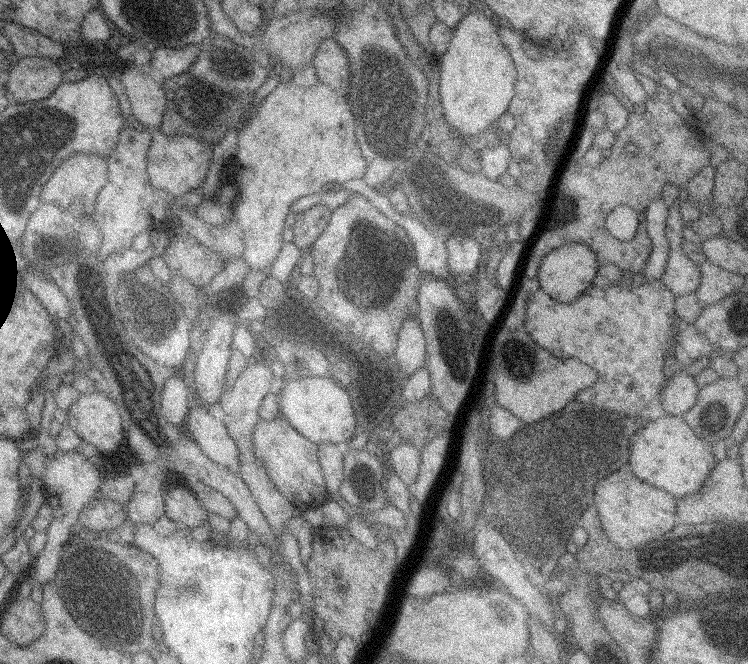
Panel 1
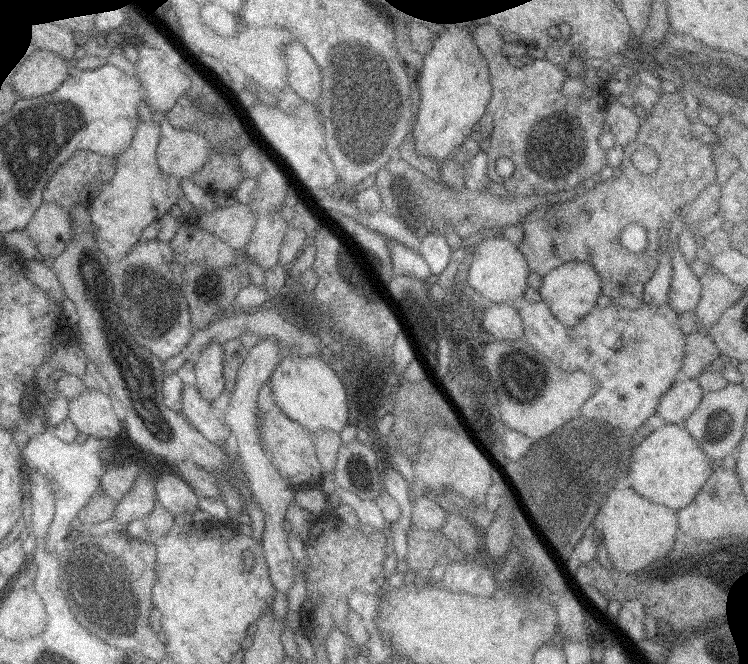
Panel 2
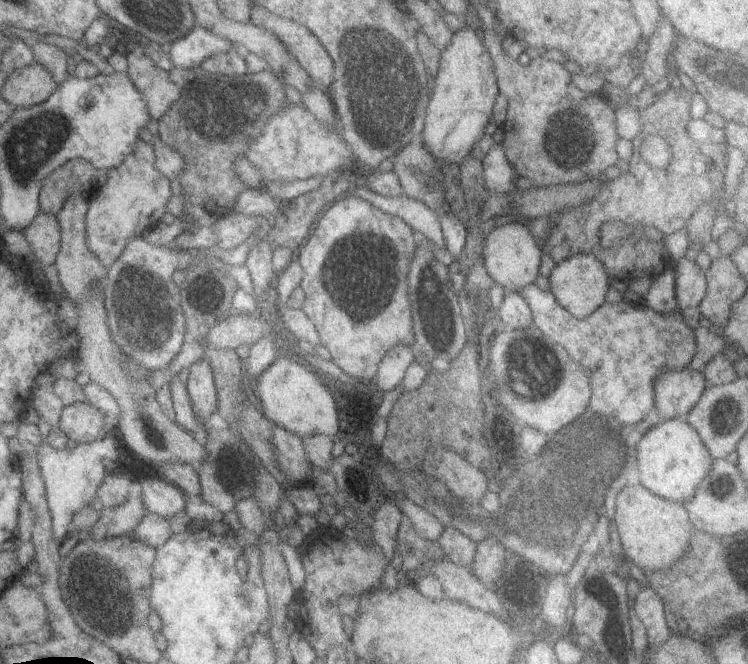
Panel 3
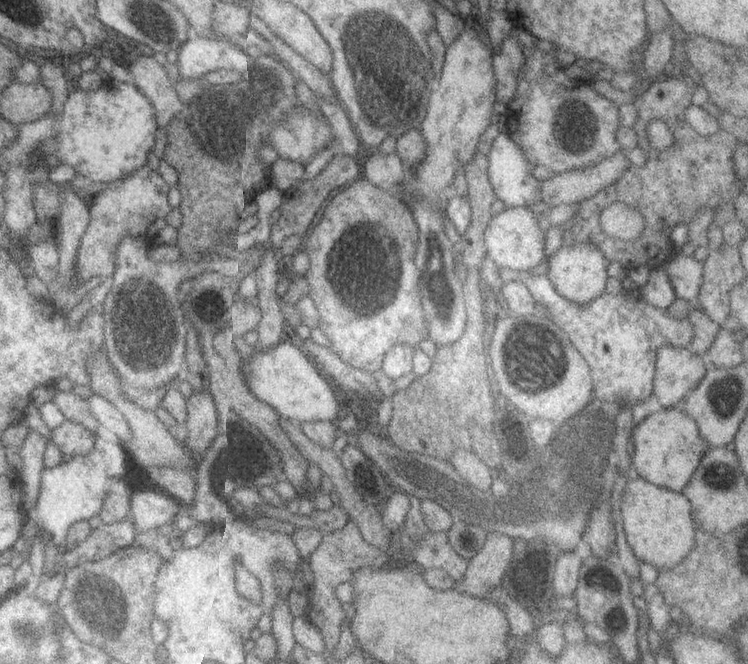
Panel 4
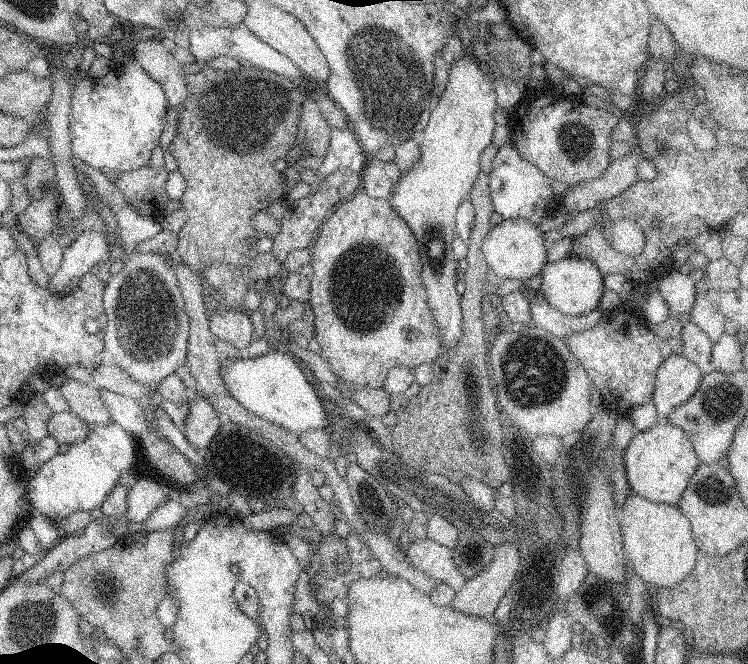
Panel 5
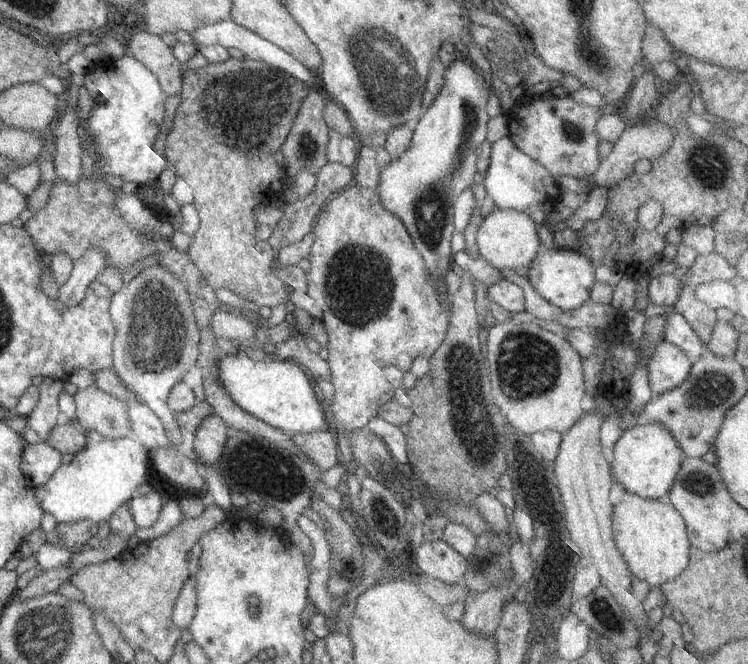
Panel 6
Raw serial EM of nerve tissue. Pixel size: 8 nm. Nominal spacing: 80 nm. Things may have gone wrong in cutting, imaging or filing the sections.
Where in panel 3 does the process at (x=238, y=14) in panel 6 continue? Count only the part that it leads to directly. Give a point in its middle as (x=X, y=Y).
(x=309, y=52)

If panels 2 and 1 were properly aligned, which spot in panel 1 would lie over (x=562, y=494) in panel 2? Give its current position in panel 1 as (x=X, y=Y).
(x=556, y=478)

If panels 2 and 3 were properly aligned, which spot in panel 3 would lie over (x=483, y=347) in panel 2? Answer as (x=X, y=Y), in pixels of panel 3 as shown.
(x=496, y=337)

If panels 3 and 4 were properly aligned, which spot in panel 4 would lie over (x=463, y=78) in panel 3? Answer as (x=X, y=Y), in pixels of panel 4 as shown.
(x=465, y=65)

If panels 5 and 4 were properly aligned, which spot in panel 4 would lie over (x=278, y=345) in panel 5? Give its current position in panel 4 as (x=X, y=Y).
(x=280, y=332)

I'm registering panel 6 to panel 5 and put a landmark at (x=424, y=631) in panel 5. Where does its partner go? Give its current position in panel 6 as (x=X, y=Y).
(x=433, y=639)

